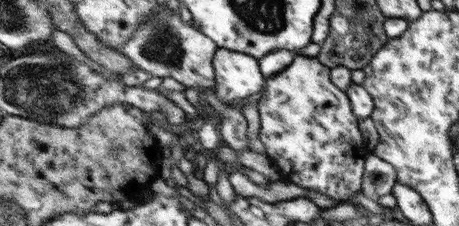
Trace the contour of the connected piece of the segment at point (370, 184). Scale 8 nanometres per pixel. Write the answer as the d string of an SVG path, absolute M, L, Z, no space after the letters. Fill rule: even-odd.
M369 155L365 159L365 173L363 173L363 187L361 191L365 197L378 202L385 195L389 195L397 183L395 169L377 155Z

